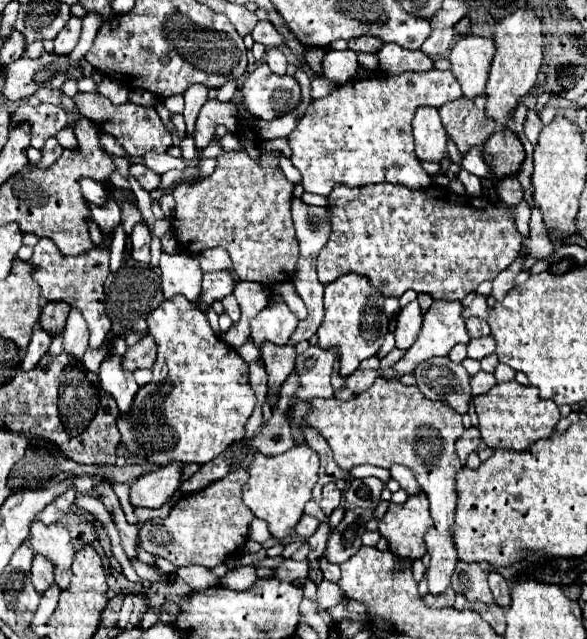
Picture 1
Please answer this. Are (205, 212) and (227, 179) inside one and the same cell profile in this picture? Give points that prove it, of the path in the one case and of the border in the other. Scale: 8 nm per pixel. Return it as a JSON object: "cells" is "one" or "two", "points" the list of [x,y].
{"cells":"one","points":[[211,195]]}

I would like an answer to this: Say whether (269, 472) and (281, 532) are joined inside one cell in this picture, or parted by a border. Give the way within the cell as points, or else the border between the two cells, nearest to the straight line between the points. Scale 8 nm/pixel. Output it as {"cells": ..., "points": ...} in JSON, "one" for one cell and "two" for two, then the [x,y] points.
{"cells":"one","points":[[277,527]]}

